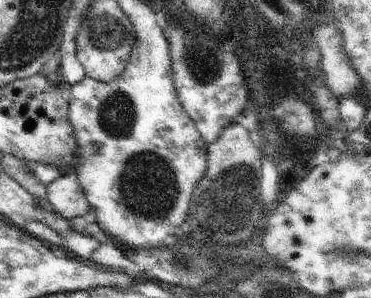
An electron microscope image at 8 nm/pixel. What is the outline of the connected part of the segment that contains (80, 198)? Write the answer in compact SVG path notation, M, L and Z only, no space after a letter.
M76 172L69 176L62 175L48 184L46 198L51 203L52 209L67 220L83 216L90 209L85 190Z

